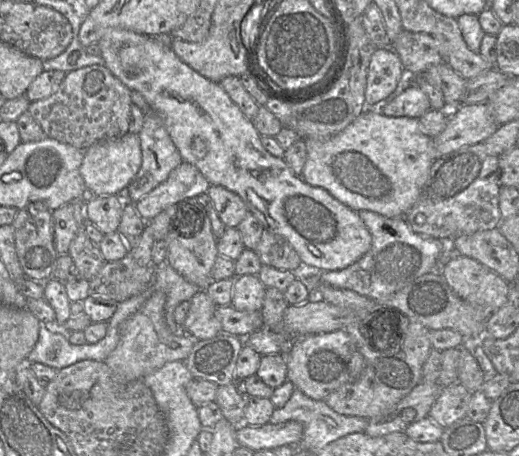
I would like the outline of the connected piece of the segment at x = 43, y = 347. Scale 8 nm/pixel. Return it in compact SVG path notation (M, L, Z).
M141 292L131 298L118 303L117 308L111 319L108 321L108 329L103 339L95 344L86 343L83 345L71 344L67 338L67 333L60 330L58 325L42 325L39 329L38 340L33 350L28 354L26 363L31 364L34 362L42 363L49 367L56 369L57 371L68 367L76 362L82 360L96 360L104 361L107 356L116 348L119 341L119 327L123 321L128 317L136 313L145 300L150 295L150 292Z

